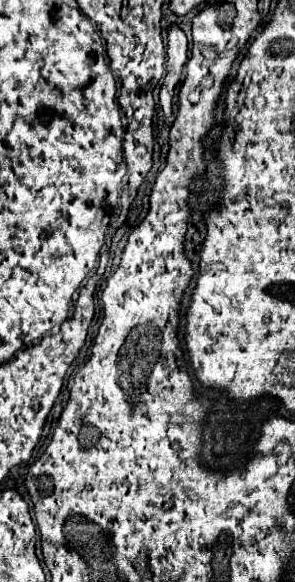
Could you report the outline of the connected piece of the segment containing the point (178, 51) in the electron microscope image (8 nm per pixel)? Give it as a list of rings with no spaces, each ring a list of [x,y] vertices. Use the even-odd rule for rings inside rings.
[[[173,24],[169,30],[169,44],[167,44],[167,62],[165,62],[167,76],[165,76],[161,94],[159,94],[159,104],[161,104],[165,118],[171,116],[173,94],[183,76],[185,62],[187,62],[187,38],[185,38],[183,30],[177,24]]]

